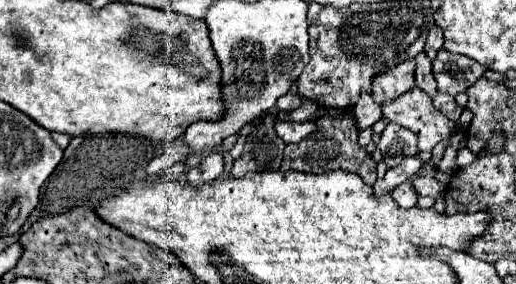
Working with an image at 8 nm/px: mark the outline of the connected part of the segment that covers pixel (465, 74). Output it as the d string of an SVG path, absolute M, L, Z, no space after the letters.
M441 49L433 59L433 77L439 85L439 93L447 93L451 97L471 87L485 71L487 67L481 67L481 63L465 55L449 53L447 49Z

